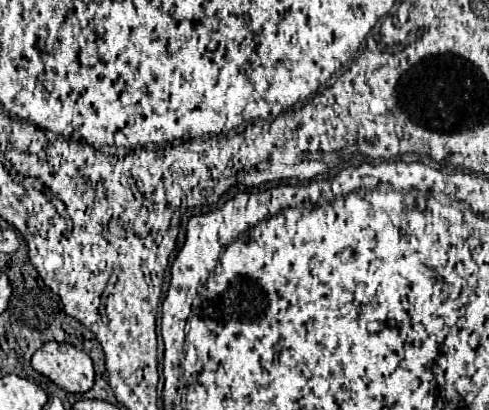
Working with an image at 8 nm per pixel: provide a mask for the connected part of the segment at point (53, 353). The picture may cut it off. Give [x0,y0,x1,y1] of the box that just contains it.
[31,343,93,393]

